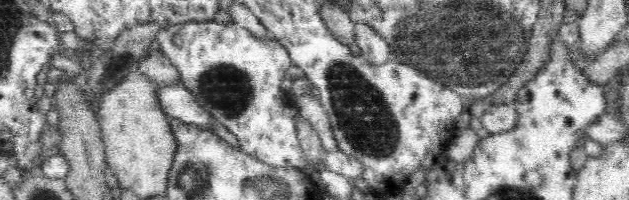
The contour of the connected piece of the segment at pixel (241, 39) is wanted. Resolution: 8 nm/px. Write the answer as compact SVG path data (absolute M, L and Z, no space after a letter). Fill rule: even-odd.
M189 20L169 24L157 30L156 40L164 55L177 67L178 77L183 86L195 97L197 104L206 110L211 118L221 123L231 134L235 134L239 146L273 166L295 166L305 168L312 179L321 184L320 173L306 168L300 147L297 127L300 112L295 106L294 96L281 89L281 82L291 68L292 59L283 44L275 40L261 40L241 25L222 25L214 20Z

